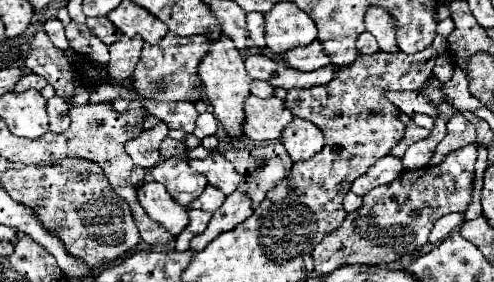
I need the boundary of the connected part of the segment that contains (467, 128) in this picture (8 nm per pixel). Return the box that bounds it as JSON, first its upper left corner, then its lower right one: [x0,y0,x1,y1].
[430,112,478,166]

